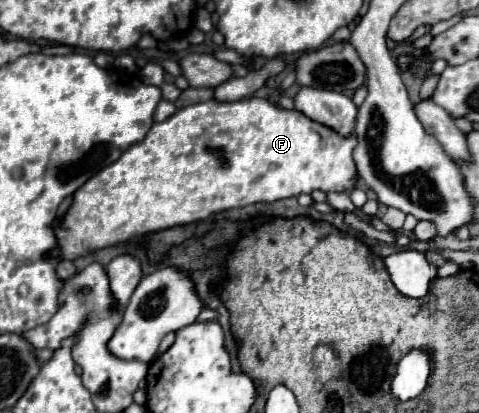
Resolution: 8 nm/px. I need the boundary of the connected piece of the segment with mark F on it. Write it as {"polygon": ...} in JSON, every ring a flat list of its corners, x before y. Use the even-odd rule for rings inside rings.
{"polygon":[[256,96,236,102,208,100,190,104,168,120,154,122,142,142,132,144,116,162,100,170,74,192,66,214,52,222,56,246,44,258,76,260,144,234,206,220,212,214,228,208,240,208,256,202,274,202,288,196,298,196,302,192,350,192,354,188,356,174,352,160,354,146,356,136,342,138,330,128,308,120,298,110,276,108,268,100],[212,148,224,152,230,164,228,168,222,168,218,156,212,154]]}

